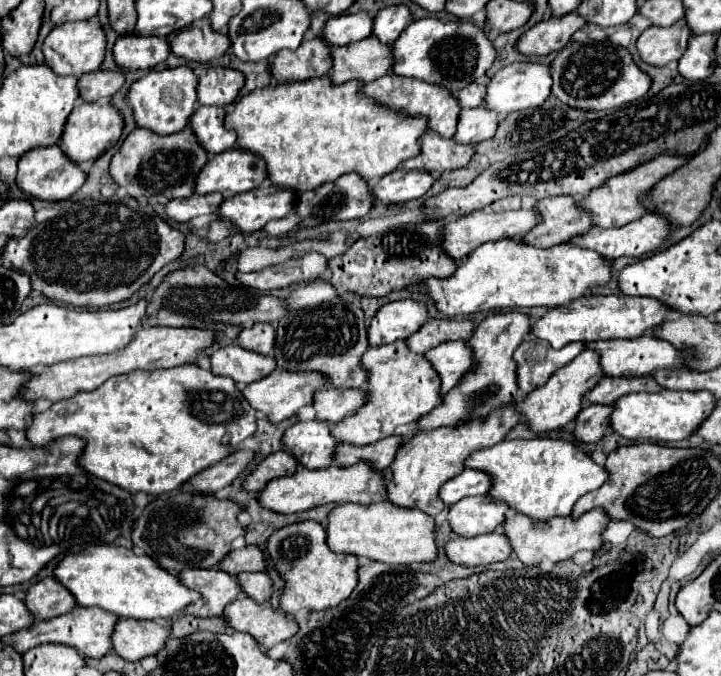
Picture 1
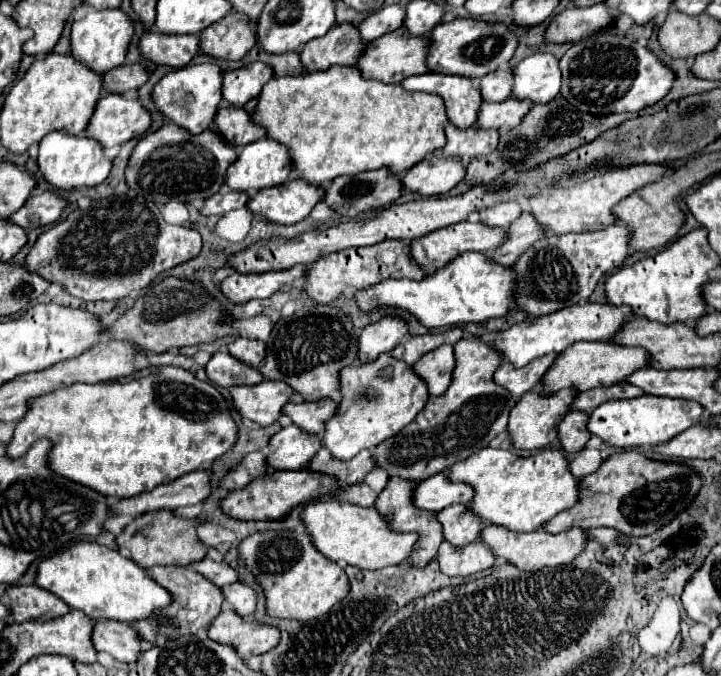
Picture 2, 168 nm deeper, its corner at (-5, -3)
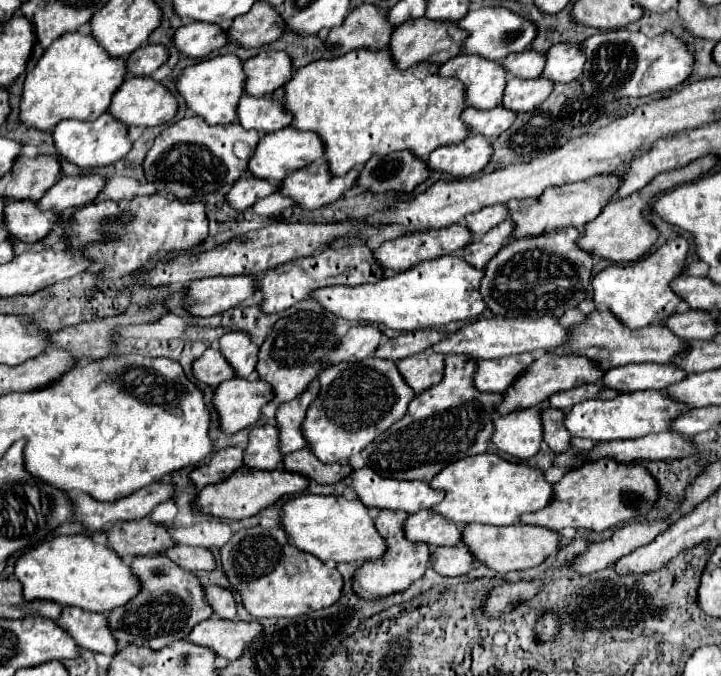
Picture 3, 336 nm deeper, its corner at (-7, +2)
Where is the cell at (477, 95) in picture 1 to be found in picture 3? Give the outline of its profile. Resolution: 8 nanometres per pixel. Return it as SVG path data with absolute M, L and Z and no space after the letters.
M523 51L523 53L511 53L509 57L505 57L501 61L501 65L513 77L519 77L519 79L535 79L543 71L543 59L545 59L545 53Z

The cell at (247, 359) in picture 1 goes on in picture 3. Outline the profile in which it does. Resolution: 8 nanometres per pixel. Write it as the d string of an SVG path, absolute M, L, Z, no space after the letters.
M207 347L207 351L193 363L193 373L201 383L211 387L217 387L219 383L235 377L235 369L227 365L217 347Z

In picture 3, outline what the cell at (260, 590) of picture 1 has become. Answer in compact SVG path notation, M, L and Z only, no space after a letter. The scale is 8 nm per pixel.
M219 585L205 587L205 597L209 605L213 607L213 617L221 619L237 619L237 603L233 597L233 591Z

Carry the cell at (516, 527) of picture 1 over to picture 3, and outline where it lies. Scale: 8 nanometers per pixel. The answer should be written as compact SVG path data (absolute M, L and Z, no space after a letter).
M515 523L509 527L493 527L493 525L465 525L463 543L469 545L473 555L491 567L497 573L521 571L541 565L549 555L555 555L561 547L561 535L547 527L535 527L525 523Z

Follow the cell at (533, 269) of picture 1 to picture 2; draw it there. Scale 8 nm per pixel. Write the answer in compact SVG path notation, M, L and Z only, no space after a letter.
M465 252L447 266L427 274L423 280L385 280L371 288L357 290L353 300L361 312L401 308L415 316L425 328L461 326L469 322L485 322L505 316L513 308L513 270L505 266L489 266L485 254Z

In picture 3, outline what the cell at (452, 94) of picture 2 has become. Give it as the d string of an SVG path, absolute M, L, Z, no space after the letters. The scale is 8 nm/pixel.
M457 55L439 67L441 77L457 77L465 87L465 103L473 109L493 109L501 103L507 71L479 55Z

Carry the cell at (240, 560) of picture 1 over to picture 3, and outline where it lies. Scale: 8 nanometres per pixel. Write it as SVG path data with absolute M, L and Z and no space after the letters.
M175 545L173 549L167 549L165 555L171 557L177 565L181 565L187 571L213 571L217 567L213 553L205 547Z

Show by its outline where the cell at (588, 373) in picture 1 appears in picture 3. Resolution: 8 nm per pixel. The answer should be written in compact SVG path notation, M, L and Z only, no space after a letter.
M541 407L519 409L507 415L495 415L495 433L493 443L499 451L509 453L517 459L529 459L539 451L543 441L543 423L539 421Z

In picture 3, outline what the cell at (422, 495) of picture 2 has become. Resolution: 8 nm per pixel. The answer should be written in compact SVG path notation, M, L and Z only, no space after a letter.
M369 467L355 469L351 473L351 485L363 505L377 509L417 513L419 509L431 509L435 503L443 501L443 493L429 485L419 481L391 481L389 477L379 477Z

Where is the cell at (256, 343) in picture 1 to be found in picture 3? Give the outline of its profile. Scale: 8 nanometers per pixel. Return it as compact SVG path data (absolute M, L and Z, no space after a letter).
M243 331L225 333L219 339L219 349L235 369L237 377L249 377L255 371L259 359L259 345L255 345L247 333Z

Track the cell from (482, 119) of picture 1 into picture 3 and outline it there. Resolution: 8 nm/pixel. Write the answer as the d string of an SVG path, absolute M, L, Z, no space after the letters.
M509 79L503 101L501 105L505 109L511 109L513 113L521 111L535 111L551 93L553 83L547 79L531 79L531 81L521 81L521 79Z

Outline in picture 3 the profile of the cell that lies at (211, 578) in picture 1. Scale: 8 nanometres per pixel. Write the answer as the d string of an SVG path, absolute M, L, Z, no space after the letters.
M167 555L135 557L131 569L141 579L143 589L139 597L131 599L125 607L113 609L109 613L109 625L119 645L133 643L139 647L143 645L151 649L161 649L165 645L171 645L175 639L187 637L197 623L213 615L213 609L207 605L199 579L175 565Z

